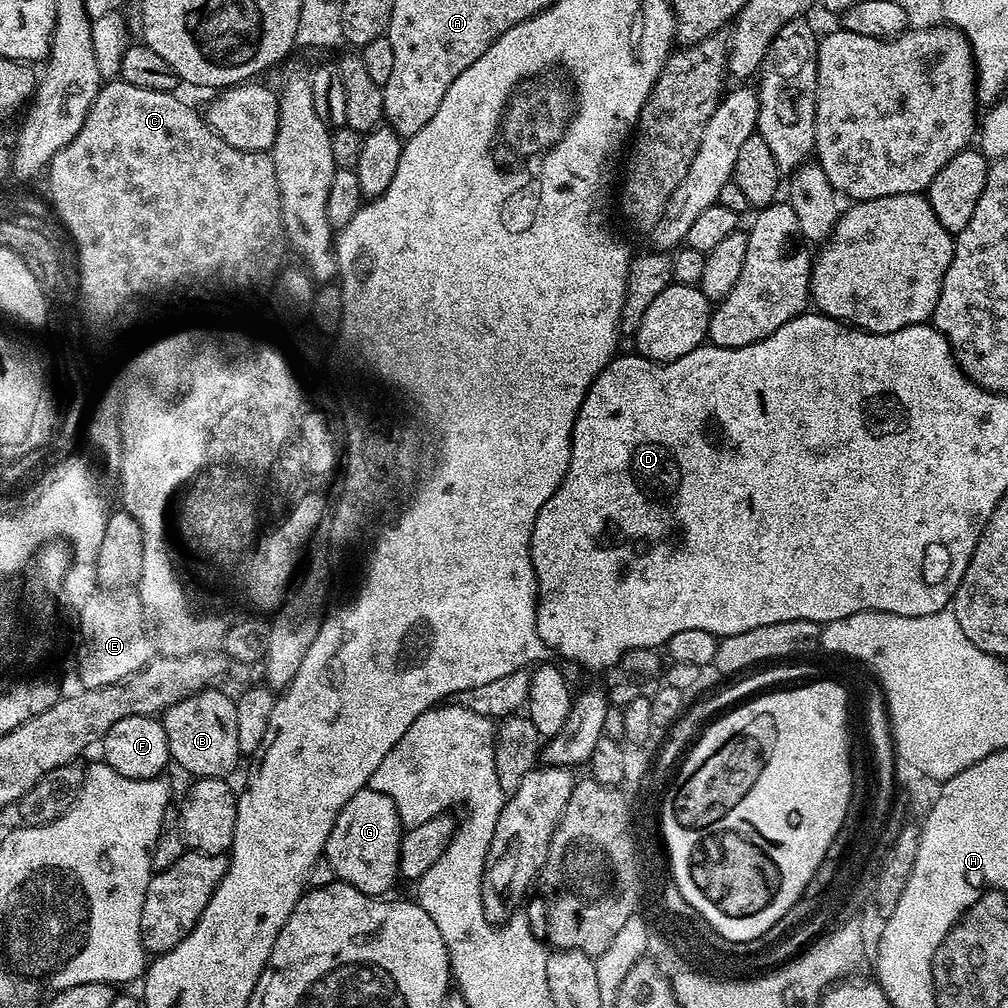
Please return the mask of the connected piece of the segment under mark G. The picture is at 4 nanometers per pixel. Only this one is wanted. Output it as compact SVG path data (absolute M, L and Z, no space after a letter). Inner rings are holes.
M372 787L363 788L338 814L334 822L334 830L330 830L330 838L324 847L323 859L330 862L336 872L336 880L354 886L367 896L383 897L400 876L400 840L402 825L400 815L382 794Z

